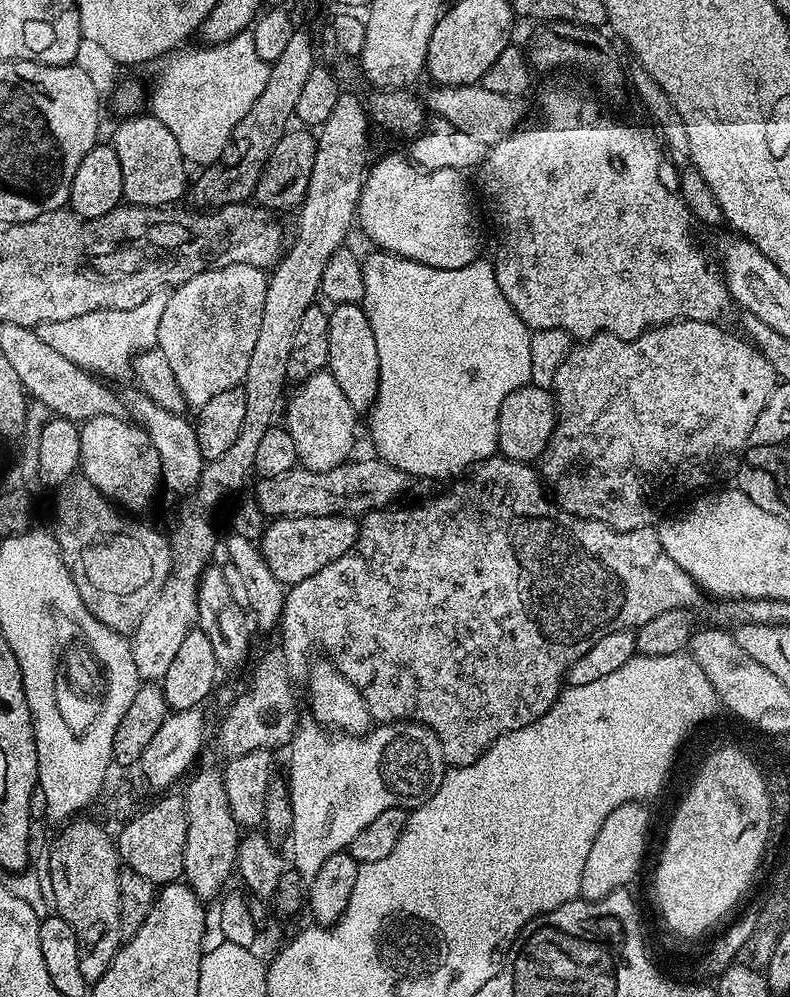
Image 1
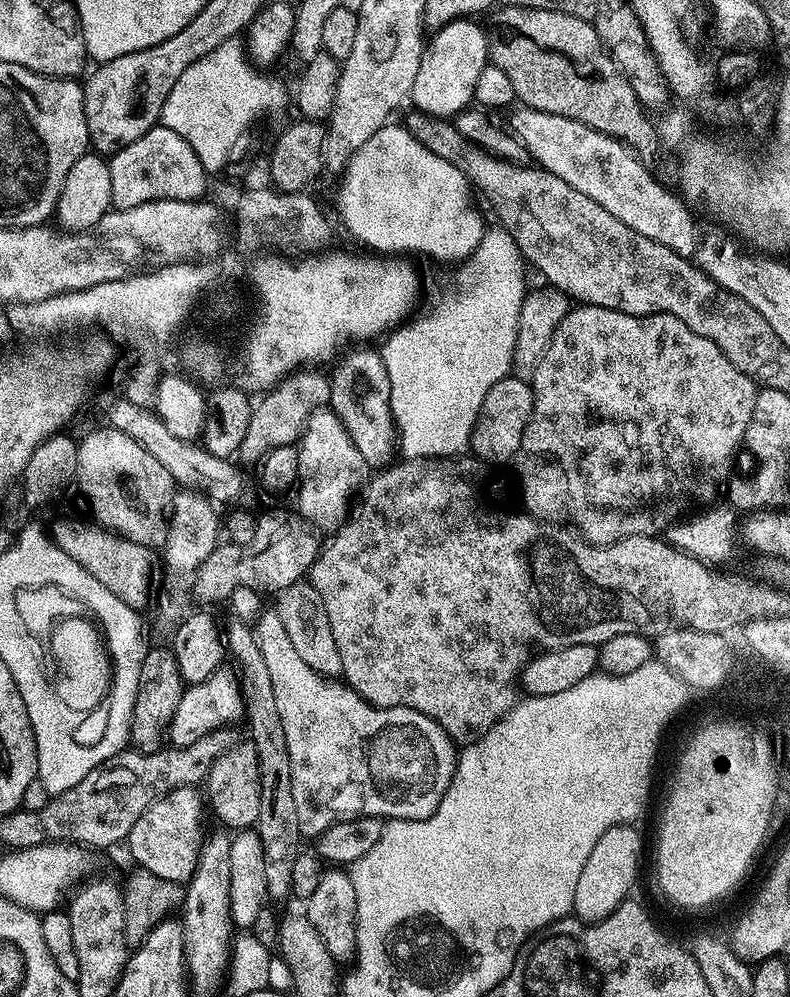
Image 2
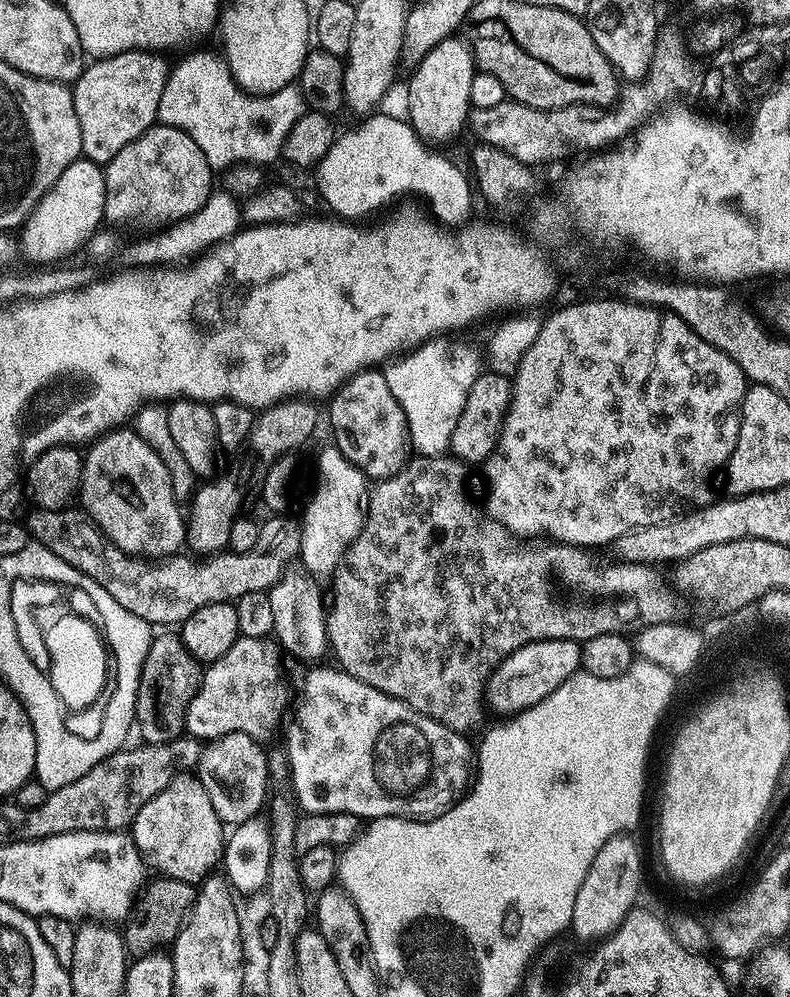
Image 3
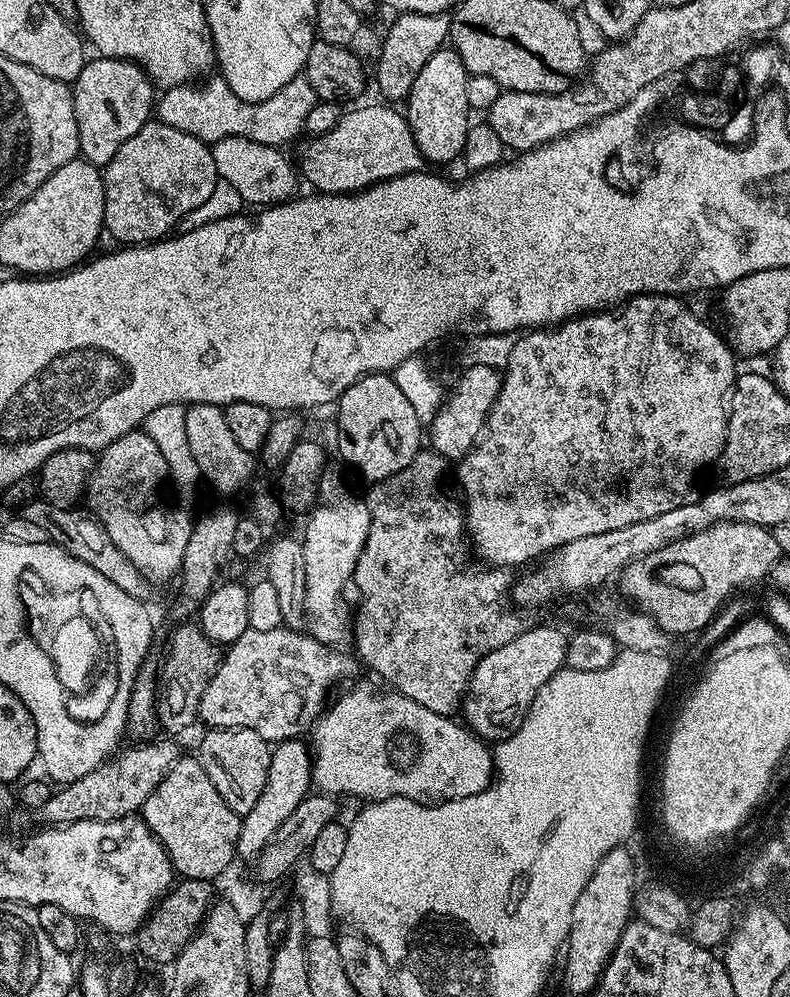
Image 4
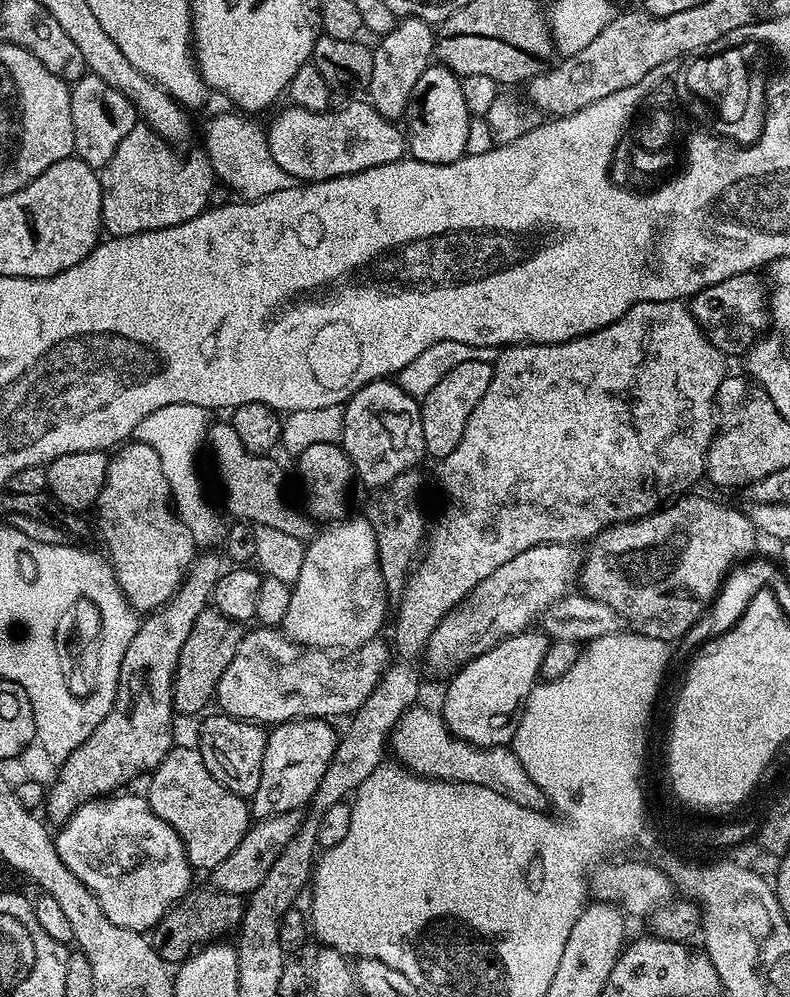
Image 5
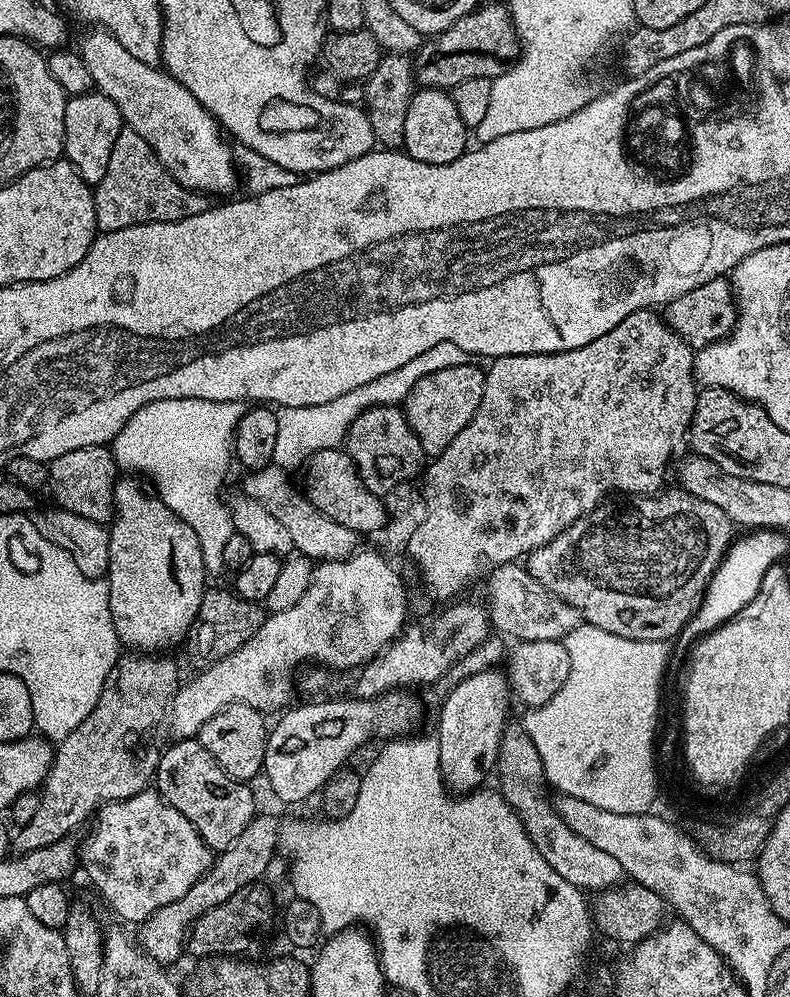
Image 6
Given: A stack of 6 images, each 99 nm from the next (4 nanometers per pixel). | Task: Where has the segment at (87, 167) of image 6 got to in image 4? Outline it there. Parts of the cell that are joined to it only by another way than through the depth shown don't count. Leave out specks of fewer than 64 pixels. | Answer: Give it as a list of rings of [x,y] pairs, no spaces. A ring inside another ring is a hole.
[[[89,59],[71,85],[74,118],[78,122],[80,156],[89,164],[103,166],[118,154],[126,138],[134,138],[154,112],[154,85],[148,73],[131,60]]]

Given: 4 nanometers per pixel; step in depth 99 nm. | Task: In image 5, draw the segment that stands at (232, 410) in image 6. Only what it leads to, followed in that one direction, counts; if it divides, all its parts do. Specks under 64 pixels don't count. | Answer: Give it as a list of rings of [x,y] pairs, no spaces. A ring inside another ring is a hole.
[[[193,404],[162,406],[162,410],[146,414],[146,418],[138,422],[134,433],[135,439],[148,446],[160,459],[162,474],[168,483],[170,503],[181,522],[190,530],[192,540],[200,550],[212,550],[223,545],[226,531],[226,521],[204,497],[204,484],[196,473],[196,455],[200,452],[200,443],[205,443],[210,427],[208,416],[206,409]]]

